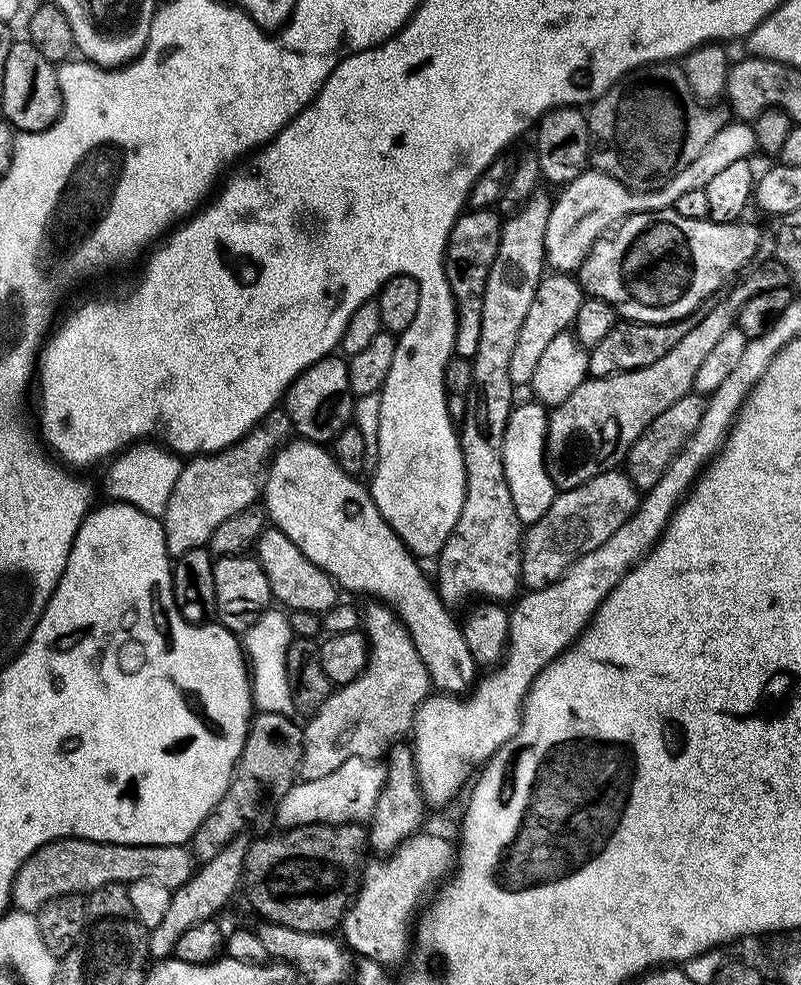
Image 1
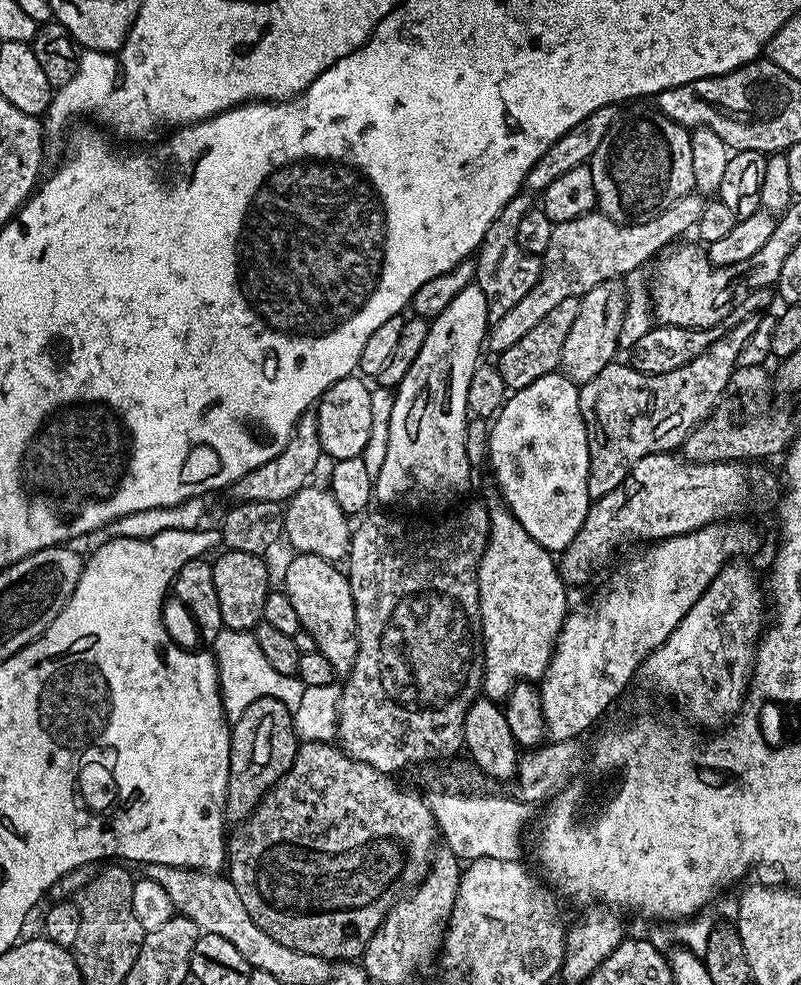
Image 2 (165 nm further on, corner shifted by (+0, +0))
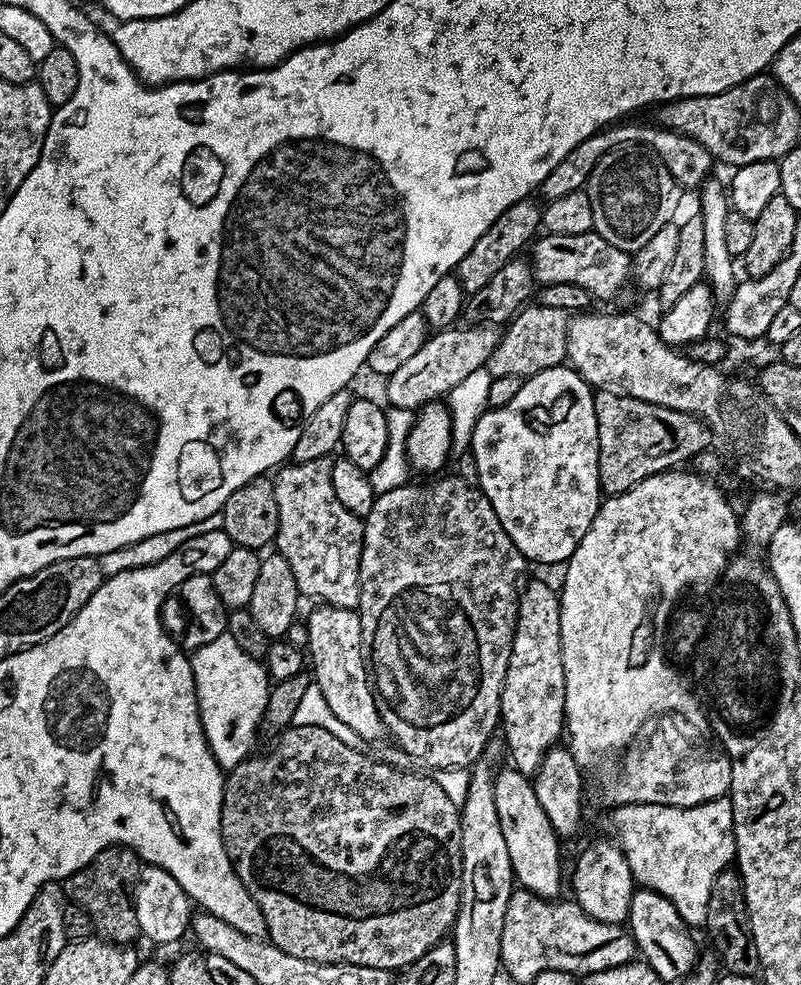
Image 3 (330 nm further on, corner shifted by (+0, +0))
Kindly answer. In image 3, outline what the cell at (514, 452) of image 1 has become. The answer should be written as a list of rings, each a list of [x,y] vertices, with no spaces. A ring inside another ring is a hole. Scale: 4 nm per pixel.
[[[561,366],[559,368],[547,368],[538,374],[525,379],[522,390],[514,394],[511,402],[506,402],[506,406],[501,408],[488,408],[478,418],[477,424],[473,428],[470,453],[478,464],[478,475],[480,477],[480,491],[486,494],[490,506],[494,506],[494,514],[498,514],[498,522],[502,522],[502,530],[510,534],[510,542],[518,546],[518,550],[524,556],[525,561],[537,560],[540,564],[560,564],[563,565],[574,554],[578,542],[590,530],[590,522],[594,522],[596,511],[600,509],[602,503],[602,489],[598,478],[598,418],[596,417],[596,401],[592,385],[582,379],[571,366]]]

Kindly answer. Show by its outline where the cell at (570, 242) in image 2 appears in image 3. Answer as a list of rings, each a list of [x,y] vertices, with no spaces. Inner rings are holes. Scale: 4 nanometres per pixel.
[[[496,326],[460,327],[445,328],[431,335],[418,354],[412,355],[399,370],[394,370],[394,374],[387,377],[387,403],[391,407],[420,410],[426,404],[447,397],[464,378],[487,365],[490,354],[494,354],[500,342],[501,329]]]

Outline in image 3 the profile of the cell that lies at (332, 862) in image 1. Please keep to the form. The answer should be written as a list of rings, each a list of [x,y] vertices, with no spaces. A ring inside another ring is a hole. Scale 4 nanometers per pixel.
[[[292,724],[283,729],[279,736],[280,741],[265,756],[253,754],[225,775],[220,811],[224,849],[242,886],[250,890],[250,898],[258,902],[258,910],[262,910],[262,918],[266,918],[267,939],[278,950],[310,962],[407,969],[445,939],[456,922],[462,894],[461,809],[450,802],[450,798],[446,798],[446,790],[442,790],[442,786],[438,786],[431,775],[419,776],[416,770],[404,771],[381,763],[379,759],[371,760],[363,751],[351,749],[320,726]]]

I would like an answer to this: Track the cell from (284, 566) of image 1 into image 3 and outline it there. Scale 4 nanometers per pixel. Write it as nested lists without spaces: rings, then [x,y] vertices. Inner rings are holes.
[[[331,606],[313,608],[316,609],[306,616],[308,625],[306,652],[310,657],[310,668],[314,673],[315,684],[321,688],[322,695],[334,715],[350,726],[350,729],[360,735],[365,742],[372,742],[380,735],[383,737],[386,729],[376,705],[378,697],[370,679],[369,665],[366,663],[359,611]]]

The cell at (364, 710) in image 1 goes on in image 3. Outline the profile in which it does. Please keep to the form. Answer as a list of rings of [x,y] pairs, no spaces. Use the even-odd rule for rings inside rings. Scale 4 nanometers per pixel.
[[[457,474],[432,478],[429,484],[407,482],[394,490],[377,495],[370,514],[363,517],[364,541],[360,559],[360,629],[364,646],[370,657],[370,672],[374,677],[374,691],[378,697],[376,705],[387,735],[393,736],[396,747],[412,756],[414,761],[424,763],[428,770],[438,768],[468,768],[484,754],[488,741],[493,739],[500,723],[500,695],[506,678],[506,670],[512,653],[512,635],[516,629],[516,617],[520,611],[520,575],[524,572],[524,556],[510,542],[510,534],[502,530],[494,506],[479,487],[467,485]]]

